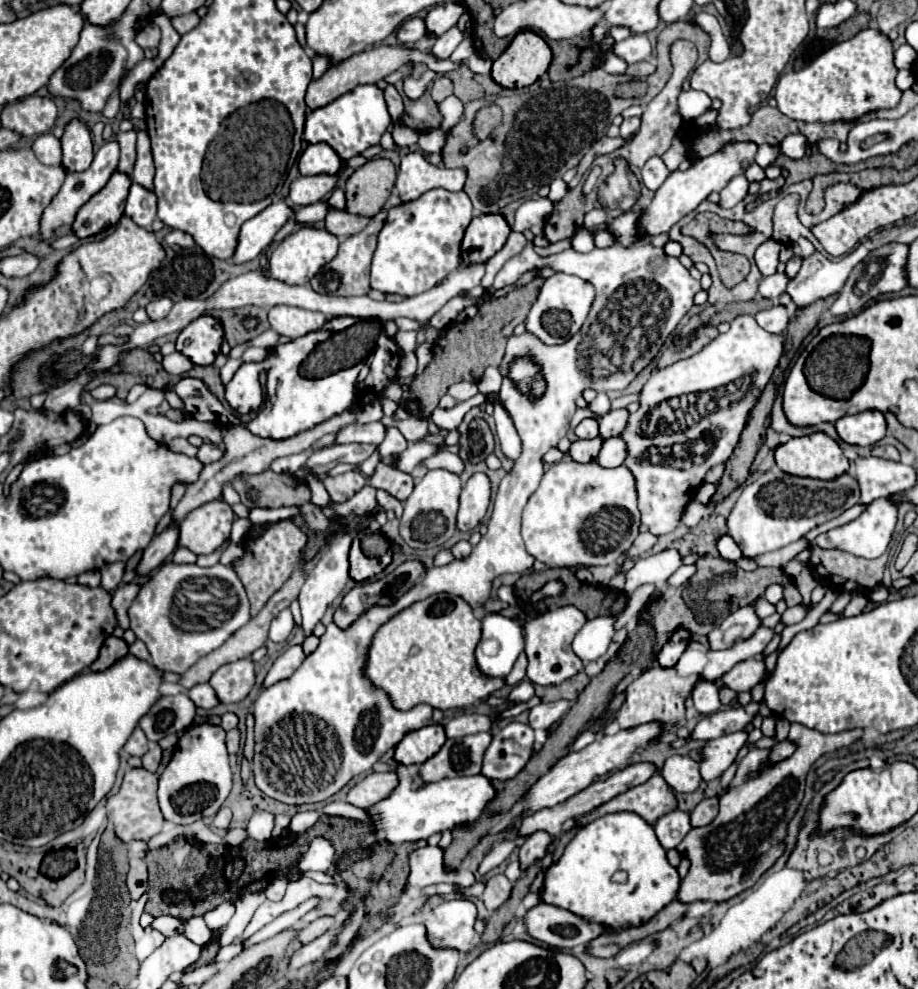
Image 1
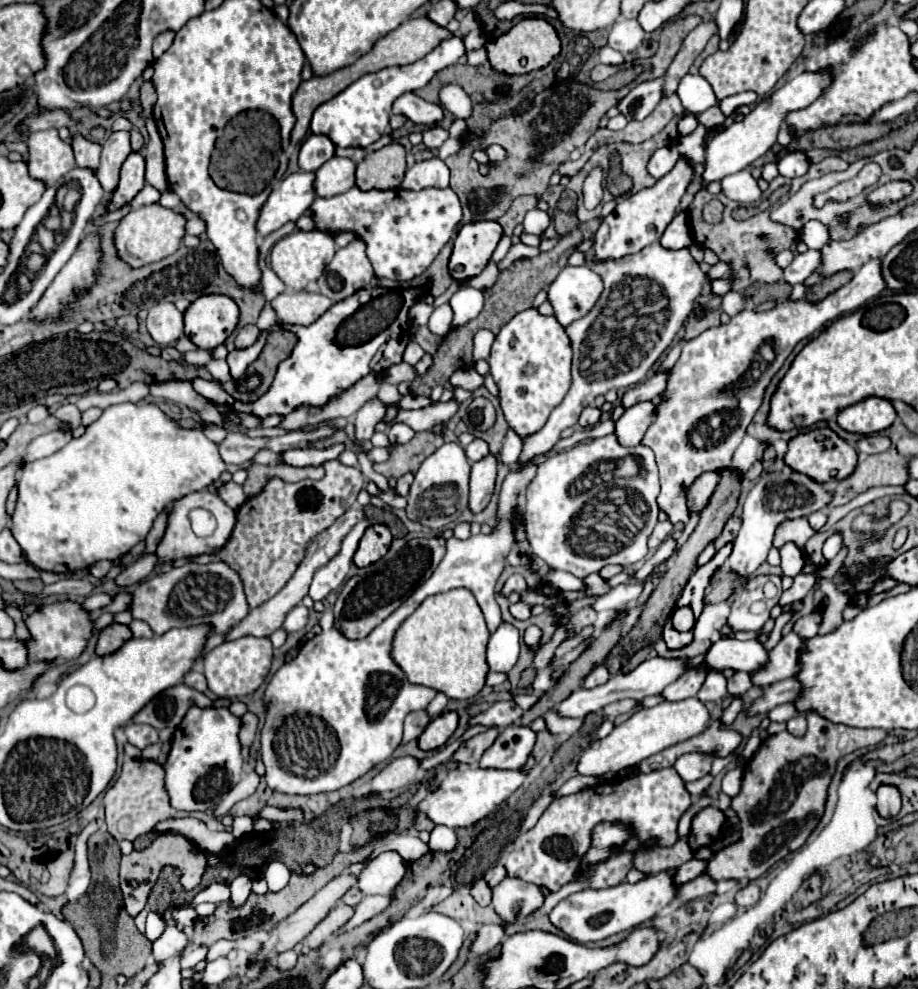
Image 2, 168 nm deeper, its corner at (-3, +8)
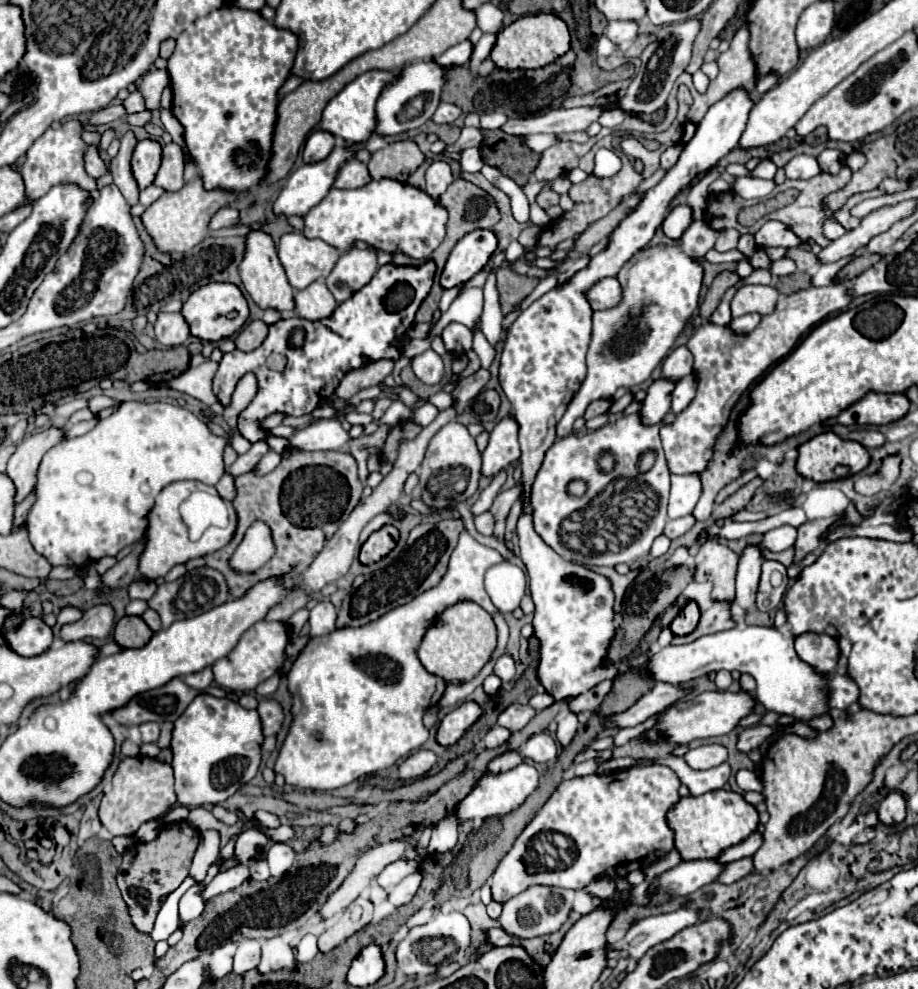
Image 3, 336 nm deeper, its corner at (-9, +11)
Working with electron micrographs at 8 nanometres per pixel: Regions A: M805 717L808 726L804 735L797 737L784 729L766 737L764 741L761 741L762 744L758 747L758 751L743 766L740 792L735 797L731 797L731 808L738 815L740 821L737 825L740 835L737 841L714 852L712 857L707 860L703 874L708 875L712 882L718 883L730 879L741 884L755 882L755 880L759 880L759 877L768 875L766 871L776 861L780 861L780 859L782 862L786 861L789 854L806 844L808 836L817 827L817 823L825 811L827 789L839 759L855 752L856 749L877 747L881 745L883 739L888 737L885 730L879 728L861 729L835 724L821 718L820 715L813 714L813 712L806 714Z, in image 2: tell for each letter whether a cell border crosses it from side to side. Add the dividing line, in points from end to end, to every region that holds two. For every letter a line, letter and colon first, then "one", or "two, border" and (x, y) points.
A: one

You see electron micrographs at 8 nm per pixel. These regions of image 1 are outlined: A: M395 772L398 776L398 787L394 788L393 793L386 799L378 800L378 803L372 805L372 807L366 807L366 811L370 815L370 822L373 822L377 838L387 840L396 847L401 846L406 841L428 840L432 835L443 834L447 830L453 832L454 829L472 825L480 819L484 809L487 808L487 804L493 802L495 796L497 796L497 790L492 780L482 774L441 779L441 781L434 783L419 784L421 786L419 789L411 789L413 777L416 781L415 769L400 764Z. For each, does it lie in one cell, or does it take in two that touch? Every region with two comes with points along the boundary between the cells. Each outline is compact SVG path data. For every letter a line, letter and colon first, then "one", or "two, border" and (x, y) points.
A: one

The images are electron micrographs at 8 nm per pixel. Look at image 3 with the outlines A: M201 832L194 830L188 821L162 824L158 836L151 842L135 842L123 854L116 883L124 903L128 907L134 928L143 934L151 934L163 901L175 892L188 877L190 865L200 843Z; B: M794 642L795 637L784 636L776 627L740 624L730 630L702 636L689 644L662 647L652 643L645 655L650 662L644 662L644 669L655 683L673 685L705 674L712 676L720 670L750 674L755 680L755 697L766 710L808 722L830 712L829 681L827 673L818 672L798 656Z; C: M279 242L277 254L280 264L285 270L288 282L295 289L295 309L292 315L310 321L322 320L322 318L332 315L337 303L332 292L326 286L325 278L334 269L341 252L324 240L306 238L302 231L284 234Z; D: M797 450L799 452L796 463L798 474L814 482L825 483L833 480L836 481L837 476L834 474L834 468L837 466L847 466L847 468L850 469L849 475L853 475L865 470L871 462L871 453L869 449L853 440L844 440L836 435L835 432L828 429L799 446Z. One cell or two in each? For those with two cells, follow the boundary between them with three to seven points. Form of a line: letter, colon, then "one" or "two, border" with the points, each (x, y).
A: one
B: one
C: two, border (324, 279), (316, 279), (307, 286), (295, 291)
D: one

